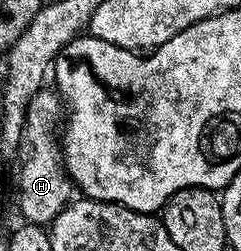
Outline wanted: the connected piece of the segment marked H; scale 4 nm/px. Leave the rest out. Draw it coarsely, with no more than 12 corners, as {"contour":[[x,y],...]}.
{"contour":[[42,89],[26,109],[17,207],[52,224],[75,198],[59,146],[63,100]]}

